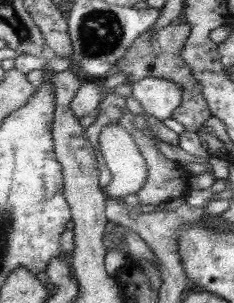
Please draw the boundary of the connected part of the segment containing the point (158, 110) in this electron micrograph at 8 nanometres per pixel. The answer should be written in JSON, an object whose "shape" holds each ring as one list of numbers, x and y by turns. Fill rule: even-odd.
{"shape":[[147,77,141,80,135,81,132,86,132,97,141,104,146,114,155,116,159,120,167,120,171,118,173,110,181,104,181,85,167,80,165,78]]}

